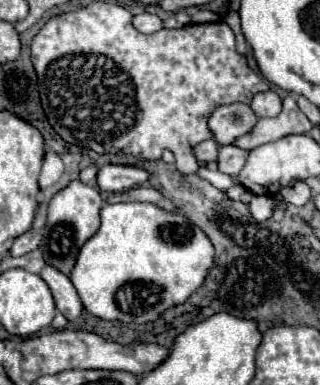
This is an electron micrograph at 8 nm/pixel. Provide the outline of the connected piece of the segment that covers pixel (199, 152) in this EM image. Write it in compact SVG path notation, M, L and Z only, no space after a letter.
M207 139L207 141L201 141L199 145L193 147L193 155L199 163L207 163L207 161L215 161L217 159L217 151L219 151L219 145L213 143L213 139Z

